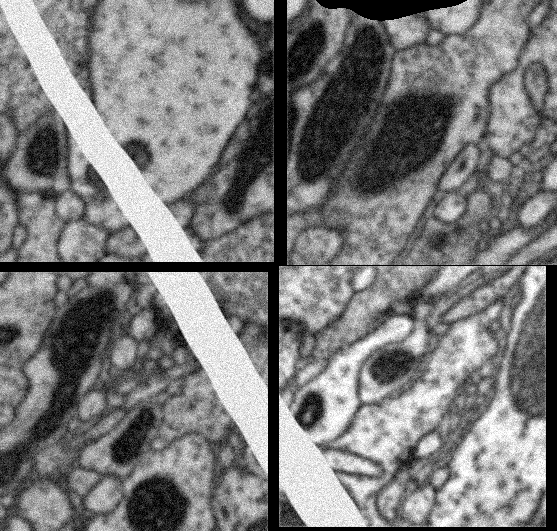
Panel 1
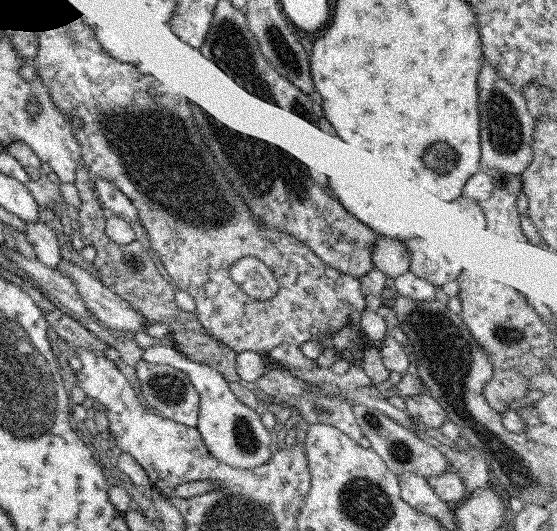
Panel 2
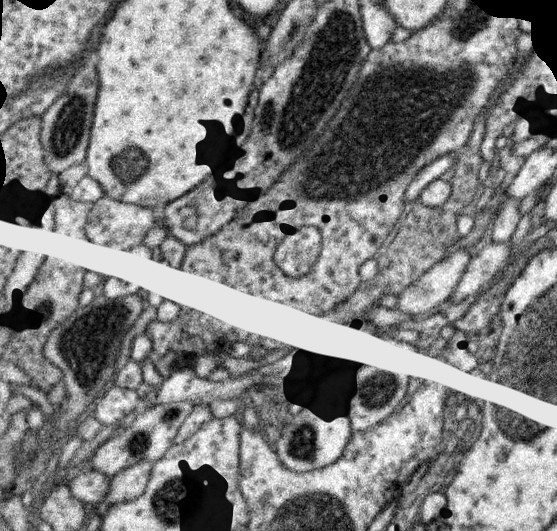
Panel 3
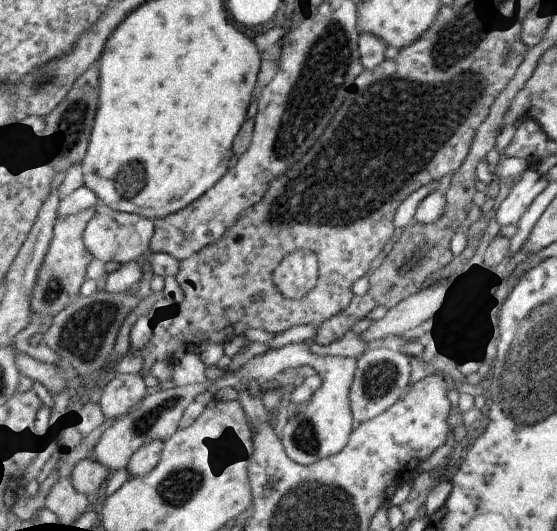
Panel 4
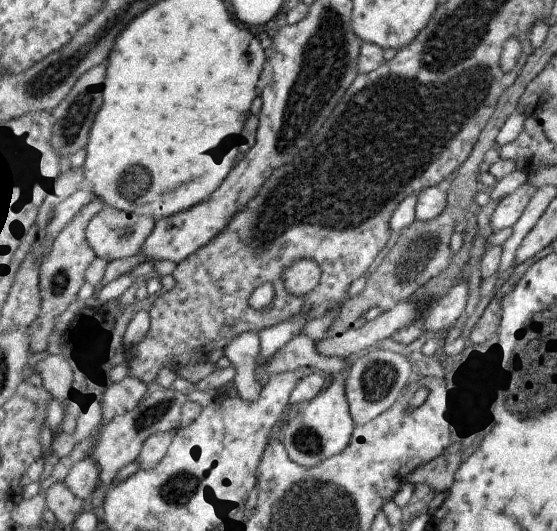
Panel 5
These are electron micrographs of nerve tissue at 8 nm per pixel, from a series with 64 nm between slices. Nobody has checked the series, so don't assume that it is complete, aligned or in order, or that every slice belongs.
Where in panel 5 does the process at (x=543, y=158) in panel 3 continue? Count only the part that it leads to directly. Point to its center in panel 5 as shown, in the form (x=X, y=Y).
(x=509, y=213)

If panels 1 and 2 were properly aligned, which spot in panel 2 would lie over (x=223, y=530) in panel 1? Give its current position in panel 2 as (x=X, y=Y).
(x=295, y=521)

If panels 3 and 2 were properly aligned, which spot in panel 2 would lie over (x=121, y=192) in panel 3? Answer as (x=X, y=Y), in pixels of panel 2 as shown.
(x=446, y=188)

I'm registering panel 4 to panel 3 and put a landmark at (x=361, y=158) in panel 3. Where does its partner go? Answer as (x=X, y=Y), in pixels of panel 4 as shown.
(x=355, y=178)

